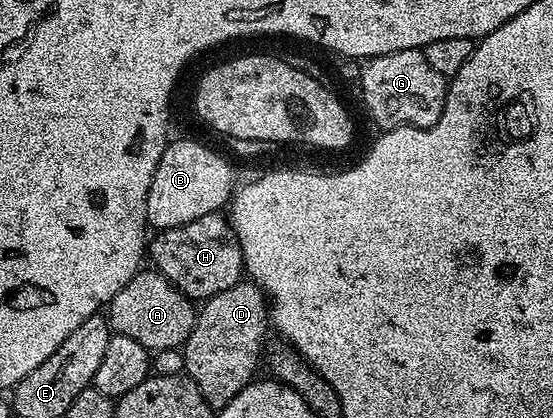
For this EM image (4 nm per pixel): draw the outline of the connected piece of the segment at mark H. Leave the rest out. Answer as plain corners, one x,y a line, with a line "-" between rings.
219,212
200,216
188,224
159,230
149,239
148,258
153,269
163,274
181,294
191,300
205,300
243,281
242,249
229,217

